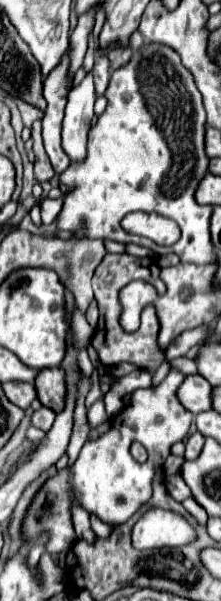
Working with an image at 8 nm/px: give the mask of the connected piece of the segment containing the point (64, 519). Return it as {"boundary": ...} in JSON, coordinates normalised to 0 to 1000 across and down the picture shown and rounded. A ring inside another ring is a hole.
{"boundary":[[[769,614],[751,631],[697,647],[597,651],[588,671],[525,694],[498,694],[498,714],[452,724],[452,730],[398,730],[326,777],[290,777],[208,797],[100,864],[90,887],[109,907],[163,900],[181,887],[217,887],[217,923],[253,927],[281,917],[308,917],[344,903],[317,850],[335,834],[489,874],[570,870],[652,837],[679,834],[688,797],[715,784],[742,790],[742,767],[769,757],[769,744],[851,727],[860,707],[887,694],[824,677],[814,664],[796,664],[796,644],[814,644],[824,631],[824,617]],[[597,734],[633,734],[665,749],[670,764],[652,770],[597,764],[579,750]]]}

